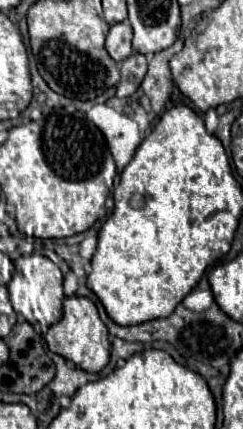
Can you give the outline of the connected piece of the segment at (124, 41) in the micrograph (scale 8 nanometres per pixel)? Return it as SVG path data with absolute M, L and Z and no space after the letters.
M129 21L115 23L115 25L109 29L109 35L107 35L107 41L105 41L105 49L107 49L107 53L109 53L115 61L123 61L123 59L127 59L127 57L133 53L133 49L131 49L131 39L133 39L131 23L129 23Z

